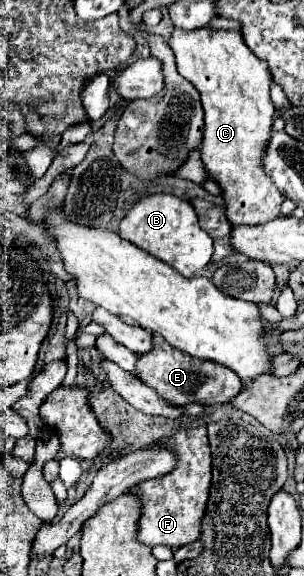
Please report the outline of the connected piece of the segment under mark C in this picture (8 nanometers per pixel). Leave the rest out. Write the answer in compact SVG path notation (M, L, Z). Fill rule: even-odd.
M209 27L197 31L175 29L169 45L175 53L179 75L193 83L201 95L205 111L201 161L207 175L221 187L227 221L231 225L261 225L277 219L285 199L261 167L275 115L269 97L271 73L267 63L247 49L239 31L211 31Z

